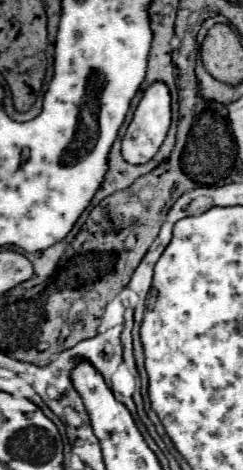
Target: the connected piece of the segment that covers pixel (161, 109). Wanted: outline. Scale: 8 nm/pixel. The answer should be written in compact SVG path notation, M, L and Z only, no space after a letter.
M156 81L154 85L150 85L144 91L144 97L134 111L134 119L128 125L126 135L122 139L122 157L132 165L150 161L156 155L156 151L160 149L160 145L168 133L168 127L170 127L170 91L164 83Z

